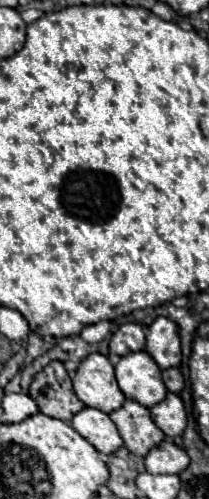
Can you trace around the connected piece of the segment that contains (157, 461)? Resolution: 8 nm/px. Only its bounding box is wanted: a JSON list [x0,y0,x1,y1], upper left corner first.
[144,442,190,474]

